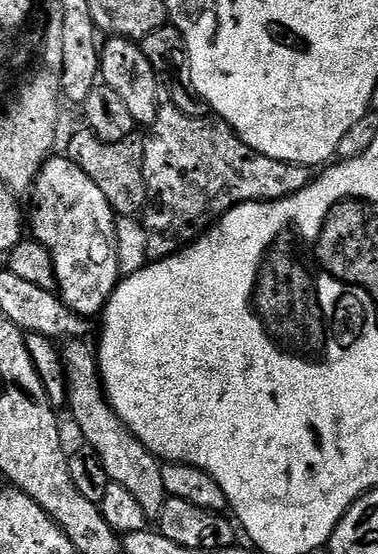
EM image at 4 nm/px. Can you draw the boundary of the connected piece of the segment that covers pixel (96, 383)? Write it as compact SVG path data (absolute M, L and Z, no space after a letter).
M69 339L60 350L61 362L65 368L67 383L67 410L73 416L77 429L88 448L99 455L99 463L103 463L103 471L107 471L110 482L124 487L126 491L143 507L143 515L156 519L159 511L163 511L165 488L163 487L162 462L119 419L119 415L111 407L109 394L101 378L101 362L96 348L88 345L85 339Z

